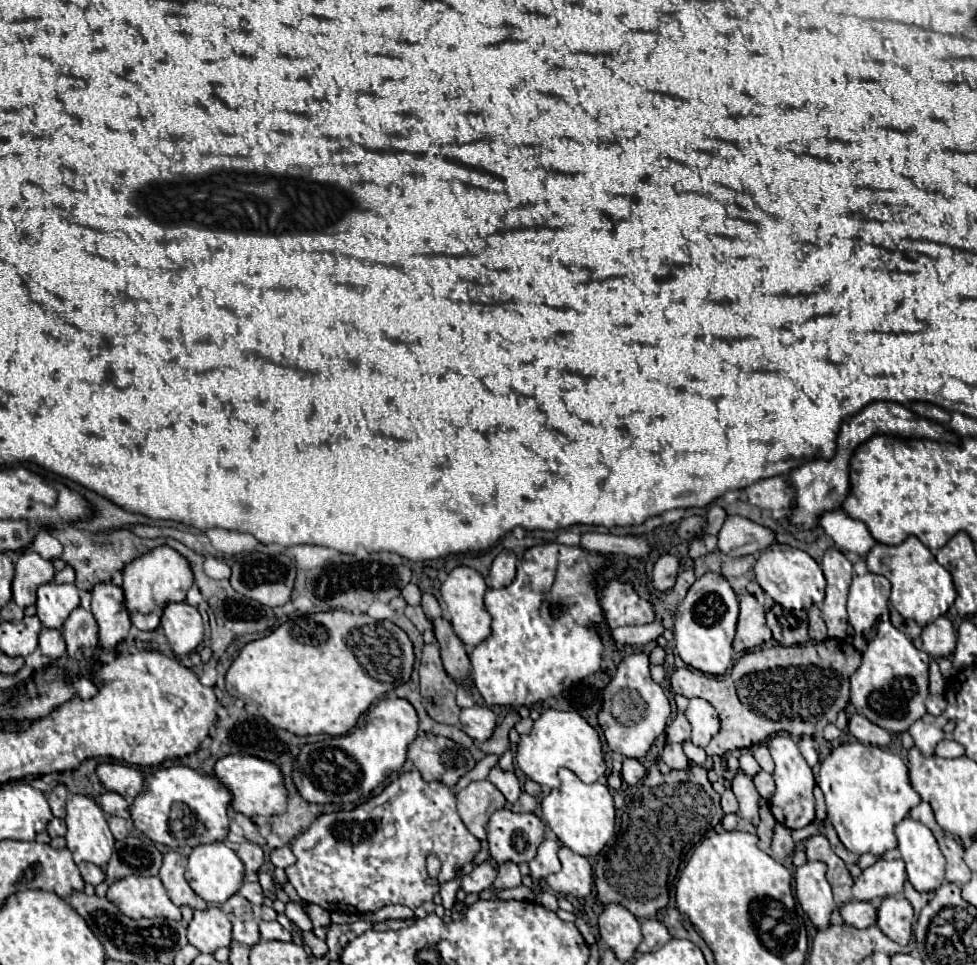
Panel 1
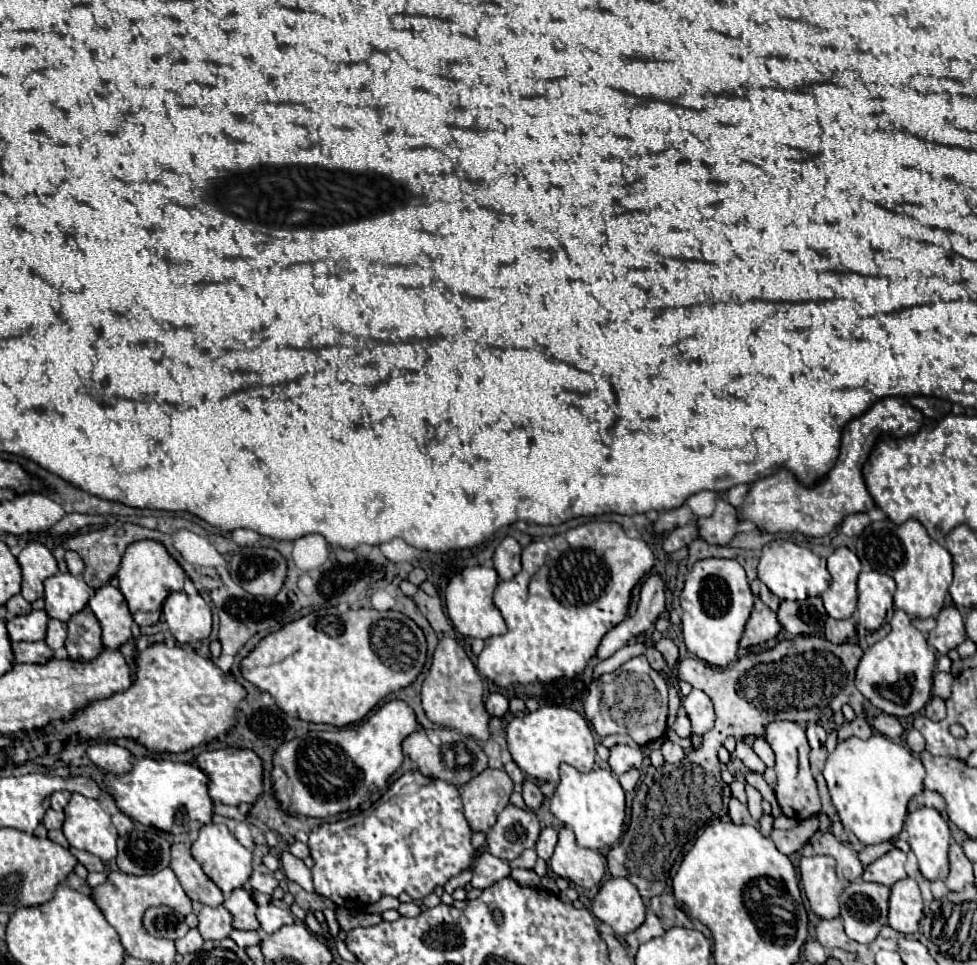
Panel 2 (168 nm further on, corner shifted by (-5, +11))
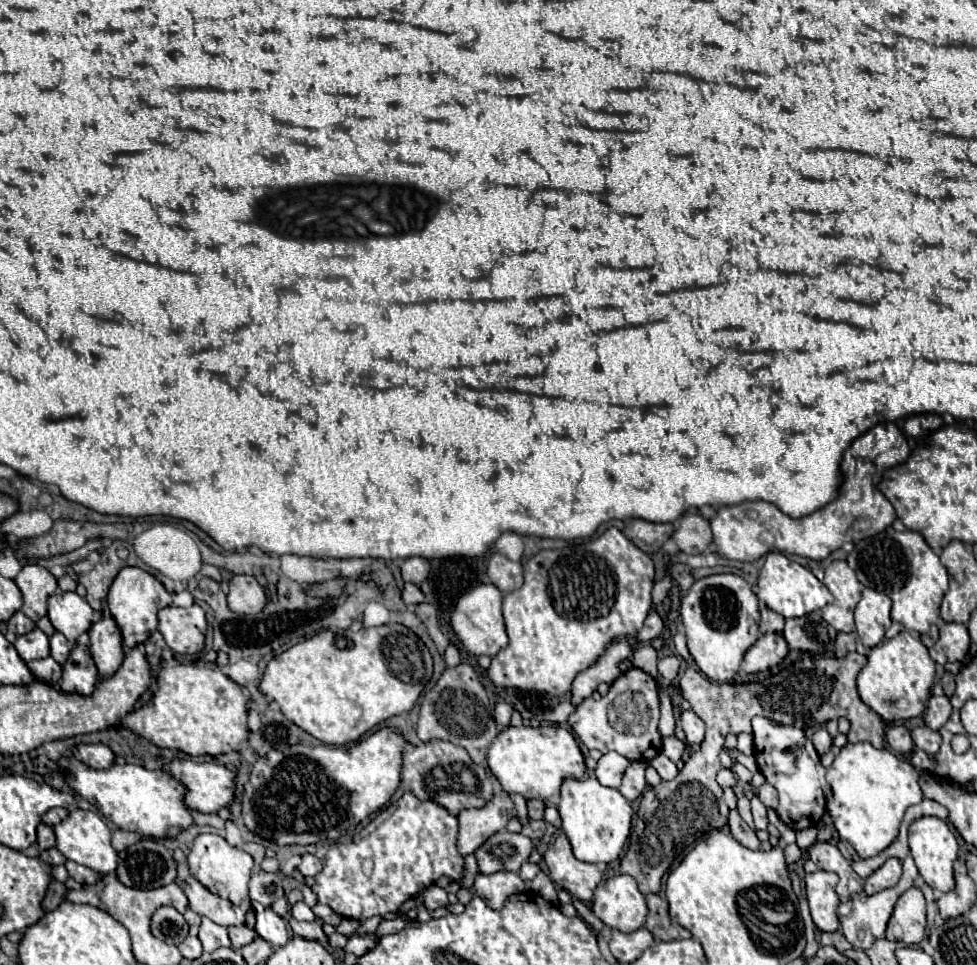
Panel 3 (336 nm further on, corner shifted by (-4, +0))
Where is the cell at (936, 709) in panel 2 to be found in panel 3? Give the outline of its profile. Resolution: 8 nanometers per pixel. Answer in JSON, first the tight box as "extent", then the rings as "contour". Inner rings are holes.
{"extent":[911,726,941,758],"contour":[[[919,726],[919,728],[913,728],[911,730],[913,734],[913,742],[915,742],[915,746],[917,748],[921,748],[929,758],[933,758],[933,754],[937,754],[937,750],[939,750],[939,744],[941,744],[941,736],[935,732],[935,730],[931,730],[931,728],[927,728],[927,726]]]}

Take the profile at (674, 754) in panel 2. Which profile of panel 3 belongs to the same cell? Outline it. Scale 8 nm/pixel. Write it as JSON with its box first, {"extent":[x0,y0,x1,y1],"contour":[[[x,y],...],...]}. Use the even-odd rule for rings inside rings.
{"extent":[649,754,677,780],"contour":[[[659,754],[657,758],[653,758],[649,764],[659,772],[659,776],[663,780],[673,780],[677,776],[677,766],[667,756],[663,756],[663,754]]]}

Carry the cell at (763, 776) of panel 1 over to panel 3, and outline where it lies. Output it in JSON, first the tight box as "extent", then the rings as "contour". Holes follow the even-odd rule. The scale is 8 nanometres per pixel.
{"extent":[757,784,777,808],"contour":[[[763,784],[763,786],[759,786],[757,788],[757,796],[759,796],[759,800],[767,806],[767,808],[777,808],[777,790],[773,788],[773,786],[769,786],[769,784]]]}

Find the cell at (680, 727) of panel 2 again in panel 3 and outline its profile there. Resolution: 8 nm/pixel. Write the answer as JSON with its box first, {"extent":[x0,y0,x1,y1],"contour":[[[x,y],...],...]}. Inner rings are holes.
{"extent":[661,736,685,762],"contour":[[[677,736],[663,738],[663,750],[661,750],[661,752],[663,752],[671,762],[679,762],[683,750],[685,750],[685,744],[683,744]]]}

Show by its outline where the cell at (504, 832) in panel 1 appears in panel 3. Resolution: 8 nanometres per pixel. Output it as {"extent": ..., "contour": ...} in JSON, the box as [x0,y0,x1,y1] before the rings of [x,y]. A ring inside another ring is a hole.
{"extent":[475,830,531,874],"contour":[[[501,830],[493,834],[481,848],[475,850],[477,866],[481,874],[493,874],[499,870],[517,872],[531,854],[531,840],[523,834],[511,834]]]}

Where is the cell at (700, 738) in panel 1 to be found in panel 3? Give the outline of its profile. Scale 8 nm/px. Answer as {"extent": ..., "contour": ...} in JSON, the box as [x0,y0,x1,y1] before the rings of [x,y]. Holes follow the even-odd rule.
{"extent":[681,710,705,744],"contour":[[[687,710],[681,714],[681,728],[685,732],[687,744],[701,744],[703,742],[705,724],[693,710]]]}

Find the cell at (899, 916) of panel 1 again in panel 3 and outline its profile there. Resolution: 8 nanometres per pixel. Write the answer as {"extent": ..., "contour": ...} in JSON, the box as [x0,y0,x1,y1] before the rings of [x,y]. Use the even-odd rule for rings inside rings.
{"extent":[887,888,927,944],"contour":[[[909,888],[901,894],[895,904],[893,916],[887,922],[887,940],[905,942],[905,944],[919,944],[925,936],[927,926],[927,912],[925,912],[925,898],[919,888]]]}

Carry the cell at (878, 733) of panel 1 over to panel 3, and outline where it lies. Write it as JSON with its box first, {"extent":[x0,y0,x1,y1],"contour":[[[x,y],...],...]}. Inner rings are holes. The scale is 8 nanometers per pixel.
{"extent":[887,726,915,754],"contour":[[[891,726],[887,730],[887,744],[897,754],[911,754],[915,748],[911,732],[905,726]]]}

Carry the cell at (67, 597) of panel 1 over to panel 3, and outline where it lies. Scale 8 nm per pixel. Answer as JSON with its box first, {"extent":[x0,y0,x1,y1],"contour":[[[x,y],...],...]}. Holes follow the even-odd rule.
{"extent":[49,592,93,642],"contour":[[[55,592],[49,598],[49,620],[57,632],[75,642],[93,624],[93,608],[77,592]]]}

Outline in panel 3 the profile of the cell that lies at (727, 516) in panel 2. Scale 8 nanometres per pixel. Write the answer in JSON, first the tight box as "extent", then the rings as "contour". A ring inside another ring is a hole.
{"extent":[671,512,711,554],"contour":[[[687,512],[681,516],[681,522],[675,528],[671,540],[677,544],[679,552],[685,552],[685,554],[705,552],[711,546],[709,522],[695,512]]]}

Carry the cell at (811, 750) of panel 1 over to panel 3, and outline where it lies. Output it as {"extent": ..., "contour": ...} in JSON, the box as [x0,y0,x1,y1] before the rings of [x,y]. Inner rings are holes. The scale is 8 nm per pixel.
{"extent":[811,726,833,755],"contour":[[[821,726],[821,728],[818,728],[813,733],[811,741],[819,755],[829,752],[829,748],[833,746],[833,738],[829,736],[829,732],[827,732],[827,728],[825,728],[825,726]]]}

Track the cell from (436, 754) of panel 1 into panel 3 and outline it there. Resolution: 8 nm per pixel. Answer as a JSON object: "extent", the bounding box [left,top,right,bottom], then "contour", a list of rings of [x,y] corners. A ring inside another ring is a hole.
{"extent":[403,742,495,816],"contour":[[[427,742],[415,746],[403,754],[403,790],[415,794],[421,802],[433,800],[439,806],[445,806],[449,814],[457,816],[465,808],[481,808],[489,798],[493,798],[495,790],[487,770],[479,764],[473,764],[467,750],[455,746],[451,742]]]}

